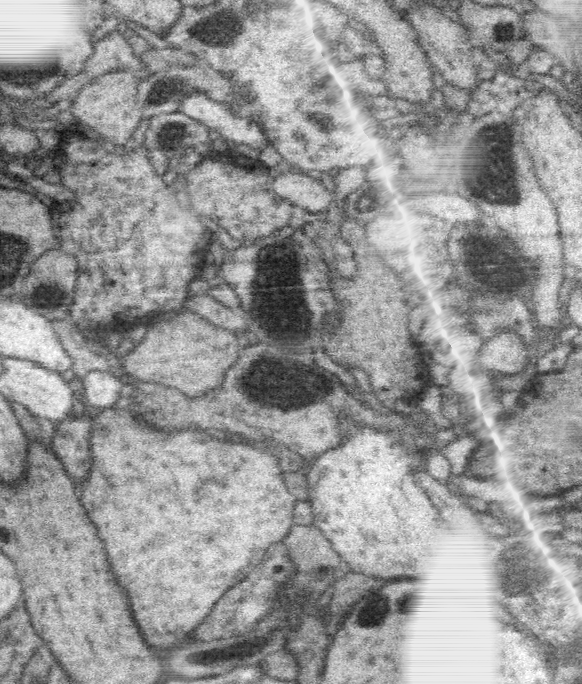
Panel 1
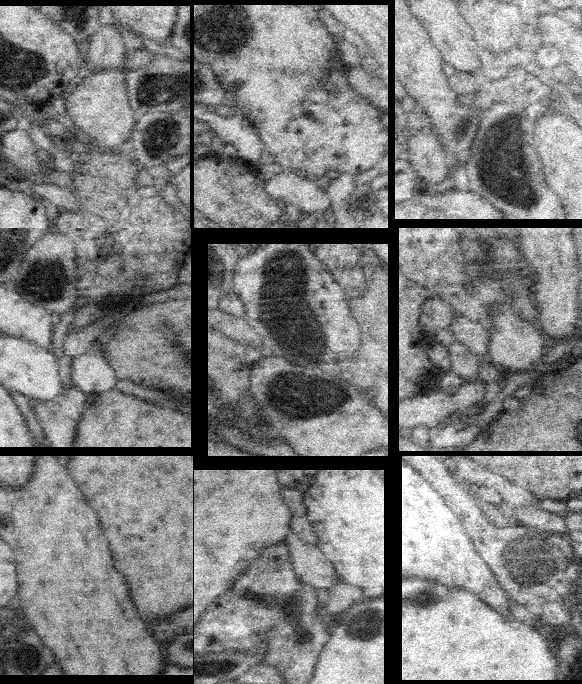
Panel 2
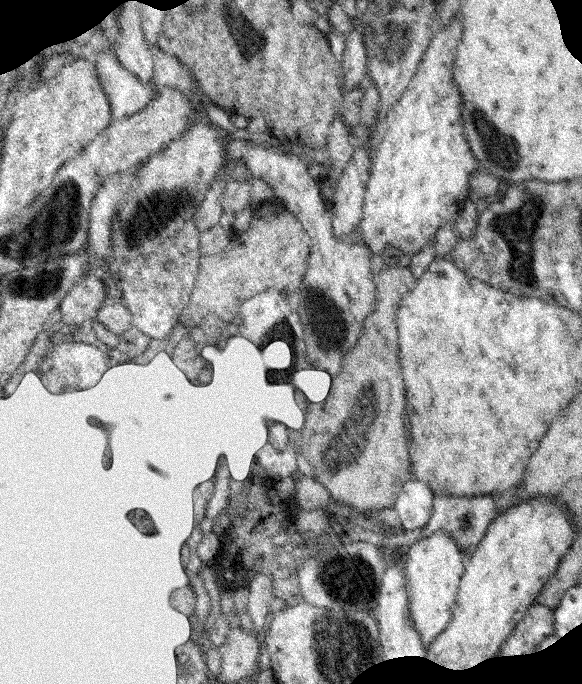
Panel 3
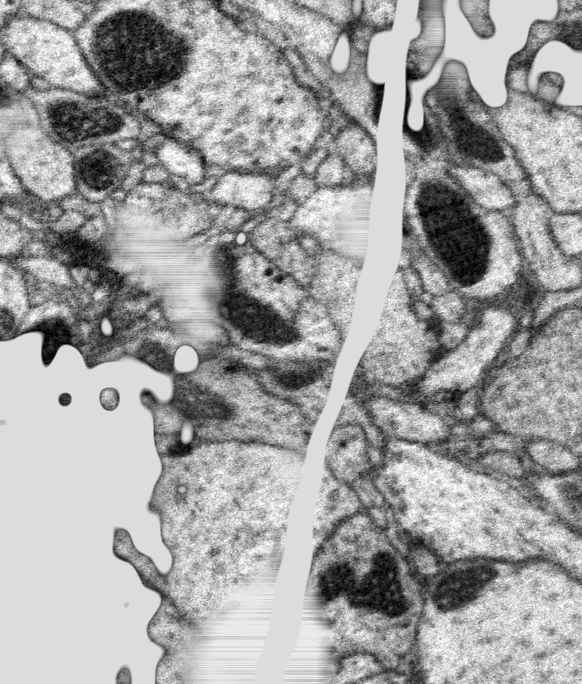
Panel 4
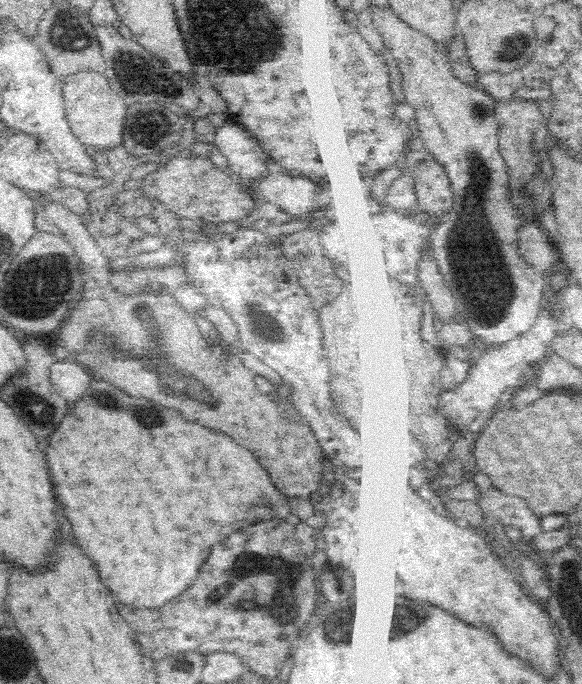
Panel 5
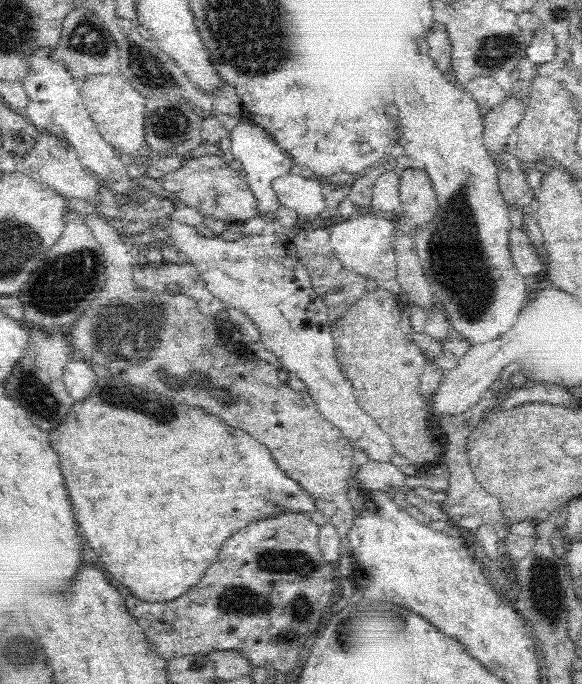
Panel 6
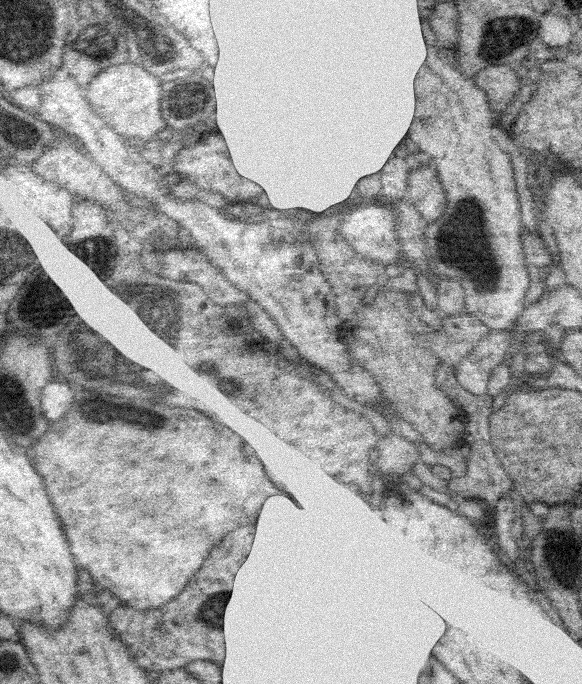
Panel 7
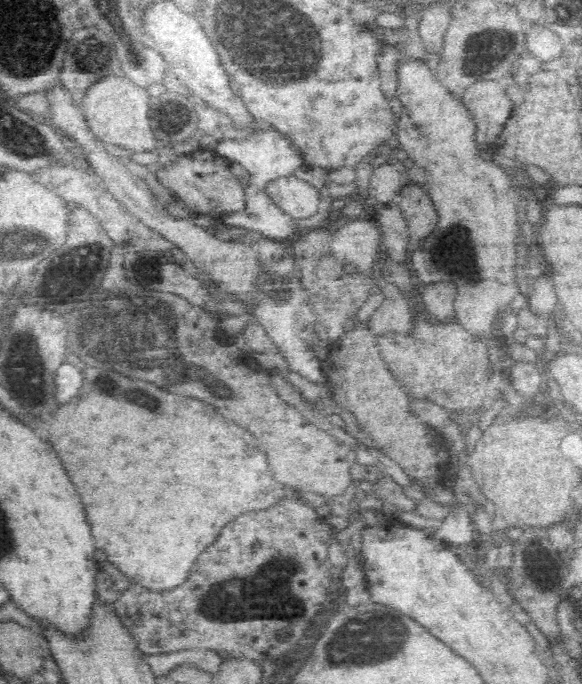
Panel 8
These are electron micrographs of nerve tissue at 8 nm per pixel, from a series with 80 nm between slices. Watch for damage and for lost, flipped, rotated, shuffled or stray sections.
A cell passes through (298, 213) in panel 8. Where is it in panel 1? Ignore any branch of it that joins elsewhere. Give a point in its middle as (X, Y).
(316, 197)

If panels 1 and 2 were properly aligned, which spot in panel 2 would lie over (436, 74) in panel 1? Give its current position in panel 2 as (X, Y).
(446, 70)

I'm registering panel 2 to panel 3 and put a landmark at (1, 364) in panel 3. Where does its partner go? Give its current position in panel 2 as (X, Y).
(407, 64)

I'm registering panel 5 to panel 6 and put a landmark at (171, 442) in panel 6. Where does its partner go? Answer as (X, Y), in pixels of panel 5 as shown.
(157, 443)

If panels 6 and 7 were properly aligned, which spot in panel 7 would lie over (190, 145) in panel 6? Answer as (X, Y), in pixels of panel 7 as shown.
(208, 124)

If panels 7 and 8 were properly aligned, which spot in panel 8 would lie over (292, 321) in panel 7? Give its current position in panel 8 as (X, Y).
(280, 335)

